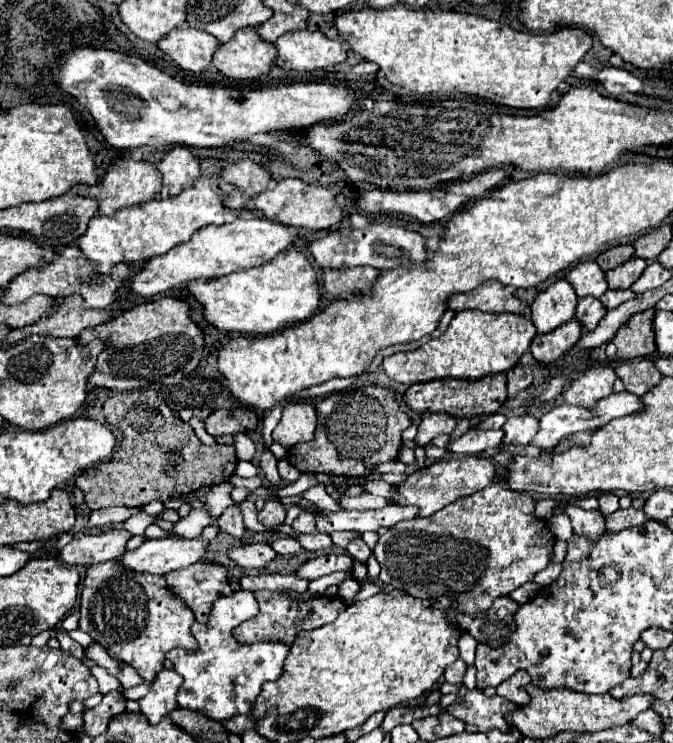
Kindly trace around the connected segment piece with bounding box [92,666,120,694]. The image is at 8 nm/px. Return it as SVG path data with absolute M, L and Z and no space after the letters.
M94 666L94 668L92 668L92 676L98 680L98 684L100 684L100 692L102 692L102 694L120 688L120 682L118 682L114 676L110 676L106 670L102 670L100 666Z

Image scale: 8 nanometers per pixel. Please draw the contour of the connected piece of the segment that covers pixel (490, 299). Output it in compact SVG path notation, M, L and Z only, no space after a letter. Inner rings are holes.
M486 282L466 294L454 294L452 298L448 298L446 308L452 312L482 310L488 314L498 314L498 312L524 314L526 304L508 294L500 282Z

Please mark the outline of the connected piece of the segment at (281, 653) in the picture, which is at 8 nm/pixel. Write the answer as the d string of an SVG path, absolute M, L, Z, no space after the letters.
M238 590L232 596L220 598L212 606L208 624L192 624L192 634L198 640L198 652L170 650L168 660L174 662L174 670L182 674L182 690L178 694L178 704L188 710L198 710L214 720L228 720L236 714L250 714L256 698L266 680L278 680L284 672L284 660L288 656L288 646L282 642L258 642L258 644L238 644L232 638L232 628L240 622L258 614L258 604L252 592Z

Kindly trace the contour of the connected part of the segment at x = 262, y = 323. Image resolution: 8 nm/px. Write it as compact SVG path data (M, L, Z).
M296 248L278 252L266 266L254 270L238 270L236 274L212 280L194 280L188 284L188 290L204 304L206 320L212 326L250 336L266 336L296 322L304 322L314 316L320 306L318 274L308 256Z

